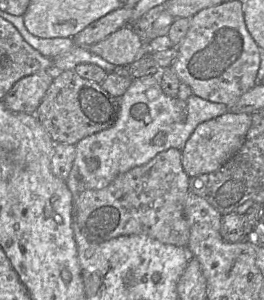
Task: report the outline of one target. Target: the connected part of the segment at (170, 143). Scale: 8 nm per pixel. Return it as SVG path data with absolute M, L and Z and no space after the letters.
M157 75L132 80L119 102L119 116L112 127L87 136L75 145L76 157L65 181L74 199L85 190L106 187L118 175L145 165L161 152L170 148L182 151L199 124L229 112L228 106L194 94L186 102L165 95Z

